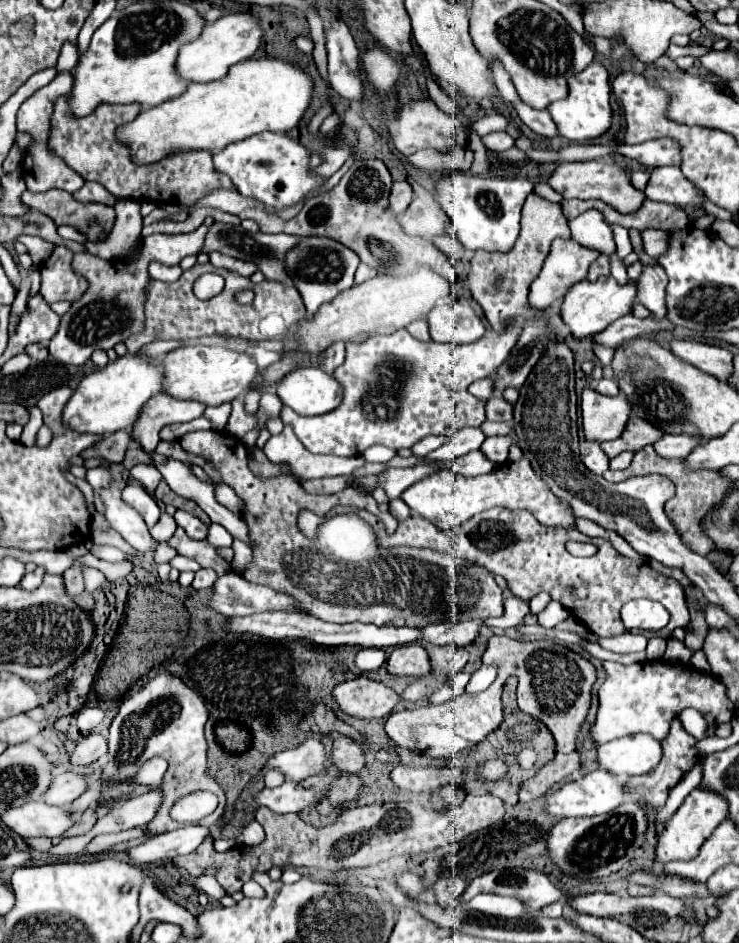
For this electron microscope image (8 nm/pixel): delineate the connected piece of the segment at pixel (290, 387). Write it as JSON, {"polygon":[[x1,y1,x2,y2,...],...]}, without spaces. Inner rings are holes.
{"polygon":[[316,367,296,369,286,375,276,389,284,405,300,415,322,415,334,411,342,399,342,387]]}

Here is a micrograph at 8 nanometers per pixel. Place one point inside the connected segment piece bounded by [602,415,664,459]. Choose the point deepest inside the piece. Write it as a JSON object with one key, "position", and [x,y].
{"position":[638,433]}

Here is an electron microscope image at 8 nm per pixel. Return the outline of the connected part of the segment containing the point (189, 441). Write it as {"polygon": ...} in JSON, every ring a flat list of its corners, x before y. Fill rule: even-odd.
{"polygon":[[194,431,186,433,180,439,180,445,184,451,194,453,210,461,216,471,220,473,222,481,230,485,238,497,246,503,244,507,244,519,250,527,250,539,256,543,254,549,254,561,250,567,242,573,244,579,250,583,266,585,276,591,288,593,298,599,300,607,318,617,326,619,332,623,374,623,378,627,394,625,394,627,426,627,430,623,440,623,440,621,470,621,470,619,484,619,484,617,502,617,504,615,504,605,502,605,502,589,496,585,494,577,478,565,464,565,462,559,450,557,446,553,438,553,432,549,412,549,412,547,376,547,376,537,372,527,360,519,354,513,344,513,326,519,320,529,318,529,318,541,310,541,308,537,302,535,300,529,296,529,296,517,300,509,310,509,312,513,318,513,324,517,334,505,356,505,358,509,366,509,372,515,376,515,388,533,396,531,398,521,390,513,382,513,378,509,378,503,374,501,372,495,360,495,356,489,344,489,342,493,336,495,308,495,296,479,278,475,272,479,260,479,248,469,248,451,242,445,240,439,230,437,222,431],[290,523,290,539,286,541,286,527]]}

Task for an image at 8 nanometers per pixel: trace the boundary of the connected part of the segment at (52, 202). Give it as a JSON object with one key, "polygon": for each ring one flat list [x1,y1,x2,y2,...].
{"polygon":[[50,189,44,193,24,191,22,201,48,215,56,225,72,225,88,235,88,241,104,241,114,227,116,213,104,203,78,203,72,193]]}

